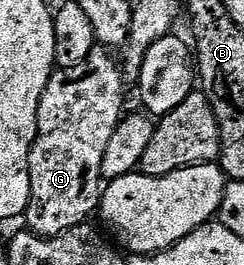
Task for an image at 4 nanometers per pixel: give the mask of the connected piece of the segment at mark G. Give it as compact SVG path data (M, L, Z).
M95 54L87 58L83 64L76 66L75 68L63 68L55 71L54 75L50 77L48 86L44 90L44 94L40 98L40 106L38 107L38 133L34 139L34 145L32 146L32 154L30 155L30 205L26 208L26 214L24 217L25 227L36 233L38 236L59 236L69 230L69 228L75 228L81 224L87 223L91 219L90 215L99 211L102 202L102 190L104 187L104 181L102 179L102 163L104 162L104 150L108 150L108 142L112 142L112 134L116 130L118 121L122 119L124 115L124 109L122 109L122 103L126 100L126 84L122 81L122 72L114 65L113 55Z

